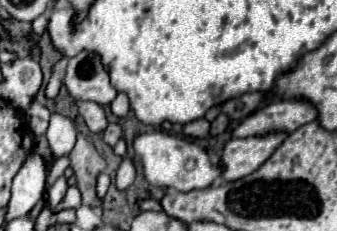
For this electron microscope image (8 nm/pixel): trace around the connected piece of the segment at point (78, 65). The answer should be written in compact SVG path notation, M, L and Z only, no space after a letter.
M88 50L70 58L64 86L70 90L72 98L92 100L100 106L108 106L118 94L118 90L110 84L110 76L100 62L100 56Z

